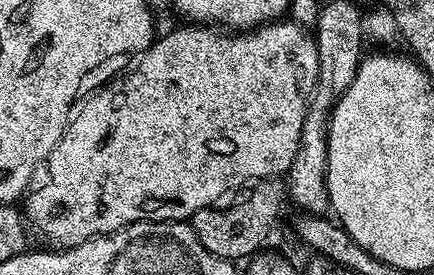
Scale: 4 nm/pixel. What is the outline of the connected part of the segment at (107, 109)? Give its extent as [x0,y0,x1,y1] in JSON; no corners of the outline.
[23,18,319,249]

